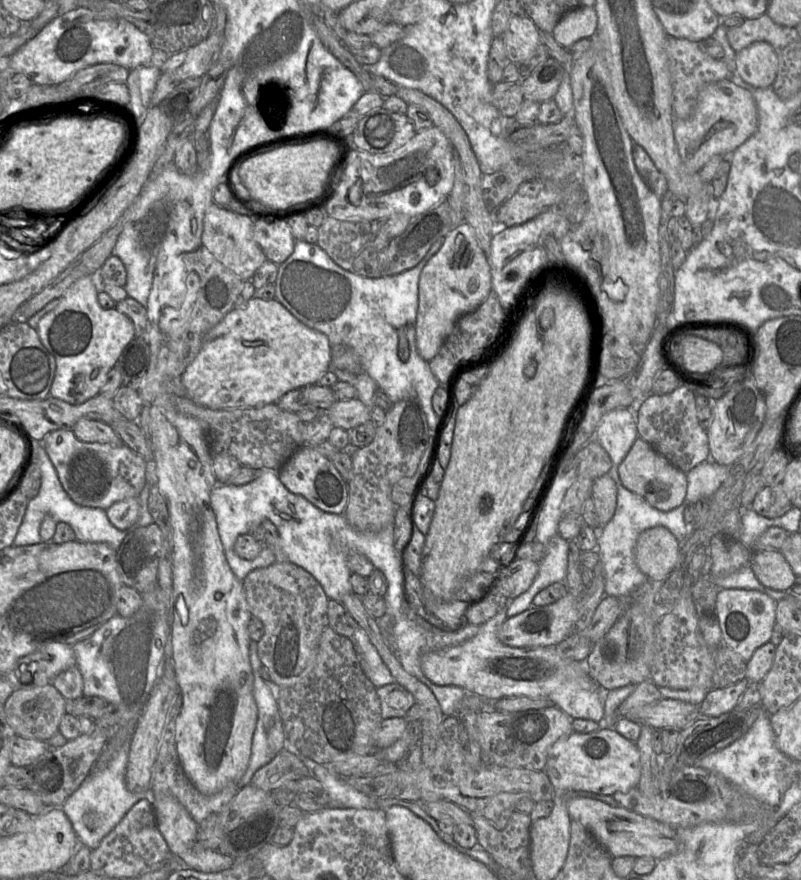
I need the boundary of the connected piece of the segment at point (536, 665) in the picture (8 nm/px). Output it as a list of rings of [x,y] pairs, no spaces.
[[[507,607],[499,611],[494,617],[485,622],[484,624],[479,626],[479,631],[477,634],[471,639],[455,645],[451,646],[447,649],[441,650],[431,650],[422,654],[421,656],[421,669],[424,675],[434,684],[447,686],[453,685],[463,688],[467,693],[478,694],[486,697],[491,701],[496,701],[505,697],[544,697],[553,702],[555,706],[564,711],[573,719],[586,719],[598,722],[604,718],[604,691],[600,686],[596,684],[596,682],[589,676],[587,670],[585,668],[584,662],[577,662],[574,660],[570,660],[562,657],[556,650],[555,646],[546,646],[546,647],[535,647],[535,648],[515,648],[504,645],[498,638],[498,632],[501,628],[502,624],[507,619]]]

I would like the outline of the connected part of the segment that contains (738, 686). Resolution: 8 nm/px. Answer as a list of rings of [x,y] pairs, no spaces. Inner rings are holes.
[[[747,679],[722,689],[712,689],[699,704],[701,717],[717,717],[734,709],[749,687]]]

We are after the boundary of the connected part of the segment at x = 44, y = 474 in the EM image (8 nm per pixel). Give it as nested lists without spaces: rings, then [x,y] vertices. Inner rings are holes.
[[[42,444],[35,448],[35,460],[41,472],[41,487],[35,498],[29,500],[22,524],[13,541],[13,546],[35,545],[43,542],[40,536],[40,526],[43,519],[50,515],[58,522],[69,524],[76,535],[76,540],[84,543],[105,543],[115,550],[119,550],[125,537],[130,533],[128,530],[119,530],[109,521],[106,510],[89,508],[76,504],[63,489],[57,471],[48,457]]]

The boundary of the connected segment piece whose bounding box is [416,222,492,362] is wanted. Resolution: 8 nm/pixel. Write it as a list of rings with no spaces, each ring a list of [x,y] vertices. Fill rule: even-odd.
[[[463,222],[444,237],[440,250],[427,262],[420,274],[416,318],[416,346],[427,362],[438,353],[457,320],[474,311],[492,291],[488,258],[473,228]]]

